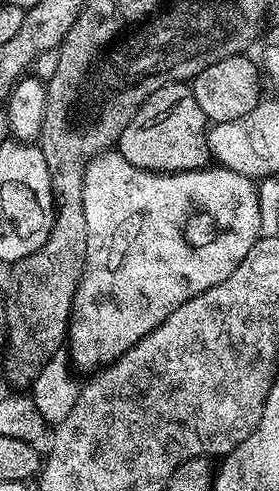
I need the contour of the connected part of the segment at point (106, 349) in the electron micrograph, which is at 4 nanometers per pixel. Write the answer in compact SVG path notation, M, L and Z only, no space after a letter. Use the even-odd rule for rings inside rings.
M116 149L103 151L86 167L84 217L88 224L88 253L86 254L86 268L83 269L82 280L78 283L78 292L74 294L70 321L72 349L68 353L76 367L77 365L94 367L90 369L98 369L103 365L116 362L129 347L135 347L145 335L152 333L152 329L156 329L171 313L180 309L180 305L184 305L184 301L196 297L200 293L212 289L212 285L224 281L224 277L229 277L232 269L236 269L236 265L240 265L240 261L244 261L244 257L248 257L248 249L252 249L252 245L262 235L258 189L255 180L250 179L247 175L241 175L221 165L207 165L199 168L198 171L171 171L169 173L145 171L124 161L124 157Z

